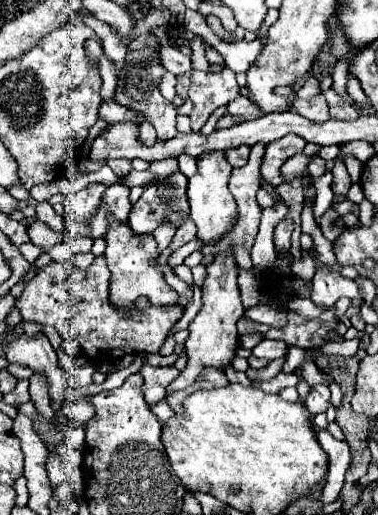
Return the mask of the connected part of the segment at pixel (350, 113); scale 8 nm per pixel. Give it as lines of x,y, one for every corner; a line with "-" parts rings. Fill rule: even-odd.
333,88
323,92
327,102
329,102
329,110
331,110
331,118
333,120
355,120
359,116
359,110
355,104
343,100

